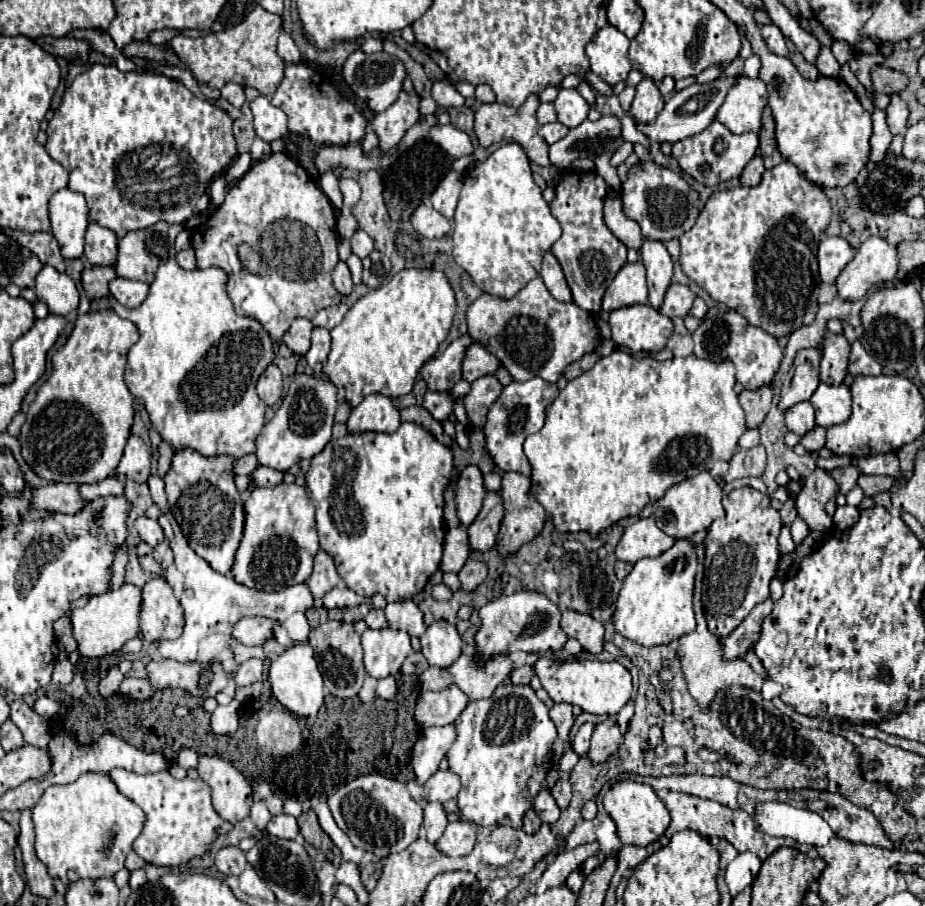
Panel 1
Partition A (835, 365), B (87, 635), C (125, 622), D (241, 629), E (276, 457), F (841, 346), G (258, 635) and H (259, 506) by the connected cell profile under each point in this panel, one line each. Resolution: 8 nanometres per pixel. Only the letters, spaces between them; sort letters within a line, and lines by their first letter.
A F
B C
D G
E
H

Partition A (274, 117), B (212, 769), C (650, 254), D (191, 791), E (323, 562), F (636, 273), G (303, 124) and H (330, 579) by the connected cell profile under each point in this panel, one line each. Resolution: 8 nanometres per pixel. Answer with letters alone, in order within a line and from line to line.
A
B
C
D
E H
F
G

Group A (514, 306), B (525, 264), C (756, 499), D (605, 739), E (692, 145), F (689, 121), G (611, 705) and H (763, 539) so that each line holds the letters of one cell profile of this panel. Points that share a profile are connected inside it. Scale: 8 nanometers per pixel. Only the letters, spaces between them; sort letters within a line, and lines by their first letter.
A
B
C H
D
E
F
G

